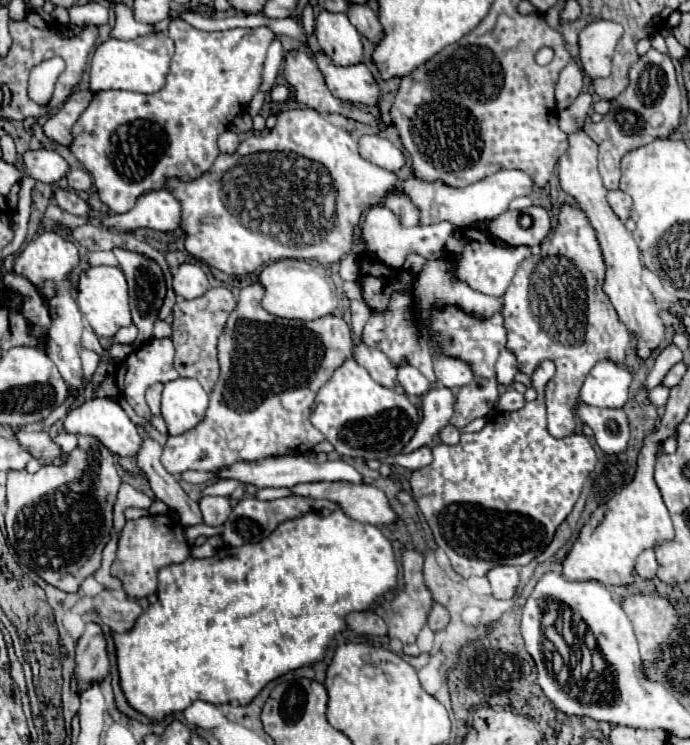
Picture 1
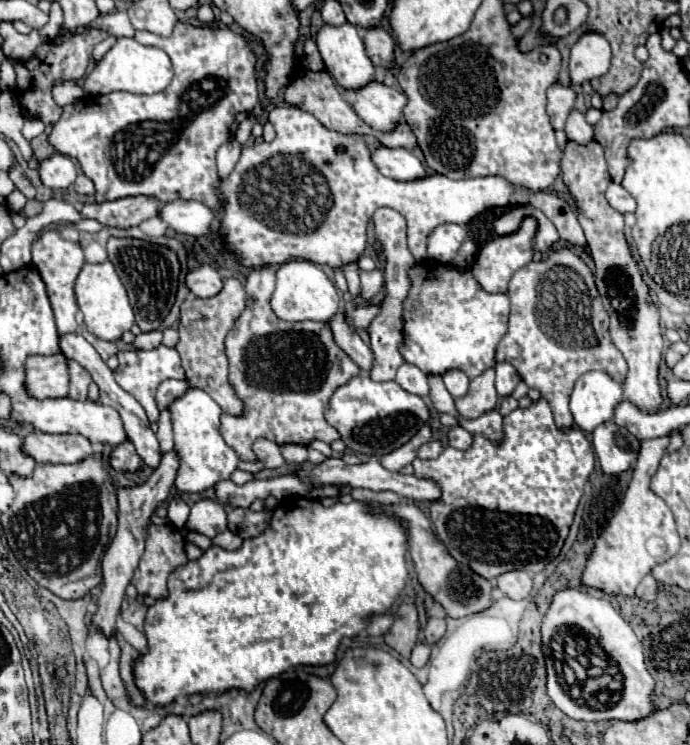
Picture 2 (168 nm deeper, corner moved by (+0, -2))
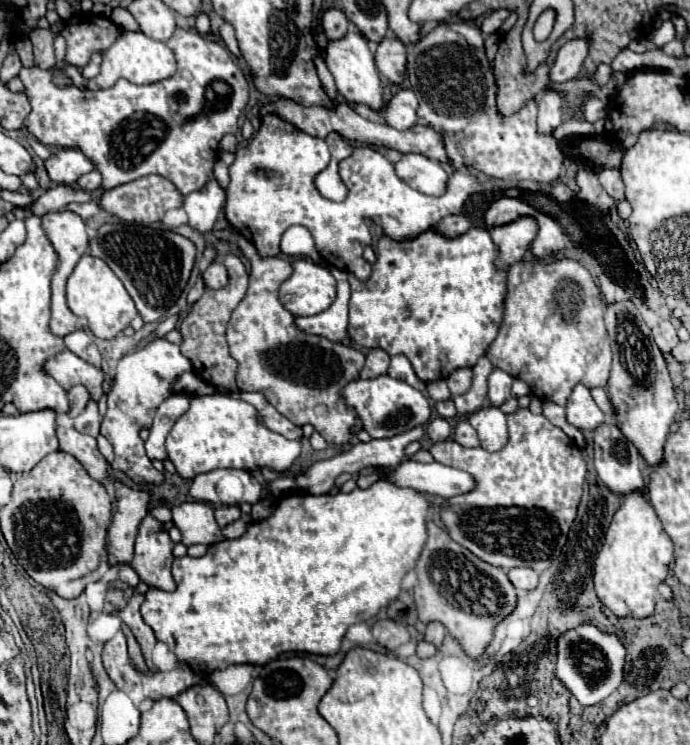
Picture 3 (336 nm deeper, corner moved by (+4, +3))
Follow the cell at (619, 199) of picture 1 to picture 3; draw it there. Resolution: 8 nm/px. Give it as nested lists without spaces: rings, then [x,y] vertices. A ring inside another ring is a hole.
[[[601,169],[599,183],[615,201],[623,201],[625,199],[623,179],[621,179],[621,173],[617,169]]]

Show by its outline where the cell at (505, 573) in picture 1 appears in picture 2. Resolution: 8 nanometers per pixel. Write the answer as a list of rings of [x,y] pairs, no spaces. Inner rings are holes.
[[[511,570],[507,574],[501,574],[497,578],[497,588],[505,592],[513,600],[523,600],[531,594],[533,590],[533,580],[527,572],[523,570]]]

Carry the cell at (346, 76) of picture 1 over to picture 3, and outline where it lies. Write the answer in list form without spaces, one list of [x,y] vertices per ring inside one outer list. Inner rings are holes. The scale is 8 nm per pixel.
[[[399,89],[391,99],[389,103],[385,103],[385,107],[381,111],[377,111],[385,123],[393,129],[399,129],[399,131],[405,131],[405,129],[411,129],[417,121],[417,97],[413,91],[409,89]]]

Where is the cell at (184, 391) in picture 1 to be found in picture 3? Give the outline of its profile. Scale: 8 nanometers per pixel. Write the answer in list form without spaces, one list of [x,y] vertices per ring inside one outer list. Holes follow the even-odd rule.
[[[195,395],[191,397],[189,409],[175,421],[169,437],[167,437],[167,457],[173,461],[179,477],[195,479],[199,473],[207,473],[213,469],[261,469],[269,467],[273,471],[285,471],[293,465],[293,461],[301,453],[301,441],[291,441],[279,433],[265,429],[255,415],[255,407],[241,399],[225,397],[225,395]]]

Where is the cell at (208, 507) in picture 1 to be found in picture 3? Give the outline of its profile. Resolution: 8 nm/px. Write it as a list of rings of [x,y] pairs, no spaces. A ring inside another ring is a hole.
[[[187,501],[171,509],[173,523],[181,531],[183,543],[187,547],[195,543],[211,545],[211,543],[223,541],[223,535],[215,521],[213,511],[215,509],[205,501]]]

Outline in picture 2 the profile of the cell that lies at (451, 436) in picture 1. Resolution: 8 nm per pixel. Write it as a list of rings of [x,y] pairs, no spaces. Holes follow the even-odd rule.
[[[453,426],[451,432],[449,432],[449,446],[453,448],[459,448],[459,450],[467,450],[473,442],[473,434],[463,430],[461,426]]]

